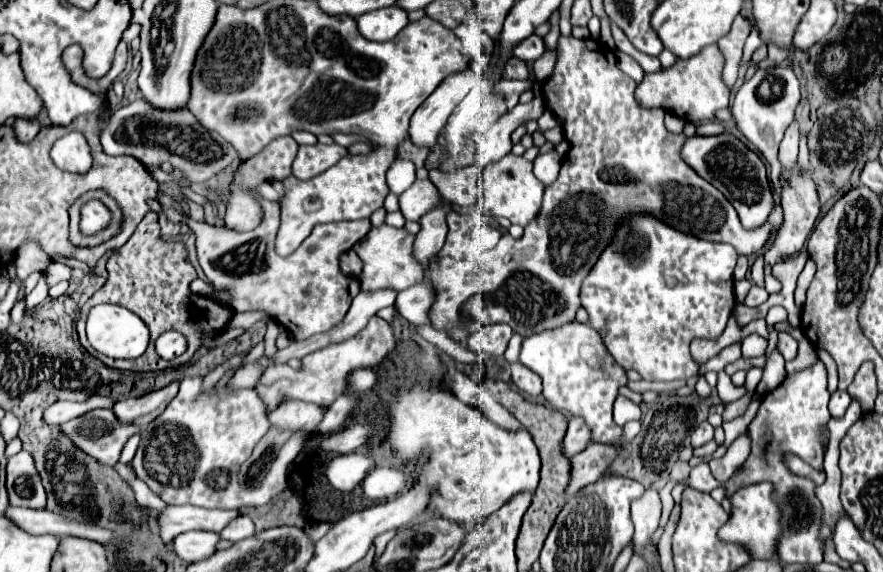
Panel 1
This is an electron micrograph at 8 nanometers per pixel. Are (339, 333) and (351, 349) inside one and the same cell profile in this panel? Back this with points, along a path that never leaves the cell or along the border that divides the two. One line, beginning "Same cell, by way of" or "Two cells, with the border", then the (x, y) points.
Two cells, with the border (306, 355), (326, 348), (330, 344), (339, 344), (354, 338), (376, 316)

